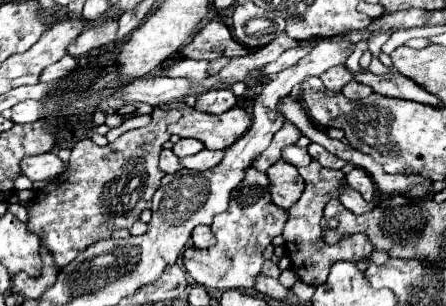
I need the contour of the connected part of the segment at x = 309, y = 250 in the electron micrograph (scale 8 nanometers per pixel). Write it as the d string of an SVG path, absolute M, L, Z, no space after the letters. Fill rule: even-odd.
M313 160L309 166L299 168L299 174L305 180L305 192L299 198L299 202L289 208L289 220L285 224L283 238L285 238L287 256L291 260L291 270L297 274L297 278L301 282L311 284L311 286L319 286L327 280L327 274L329 274L329 268L333 266L333 262L337 262L337 260L349 260L355 264L369 262L373 248L371 248L371 240L367 240L367 236L363 236L363 234L345 236L335 246L327 246L321 238L323 208L329 200L339 198L339 192L343 192L343 188L345 188L343 172L333 170L333 168L323 168L317 160Z

